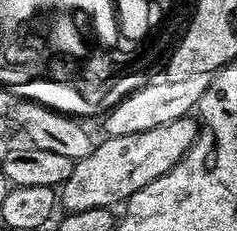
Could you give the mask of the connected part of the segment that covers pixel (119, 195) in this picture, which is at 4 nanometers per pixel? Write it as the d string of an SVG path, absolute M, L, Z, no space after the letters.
M187 118L156 126L156 130L142 130L140 134L107 135L106 140L99 139L92 154L74 161L72 175L60 189L61 207L63 204L66 212L75 212L121 205L136 190L148 186L148 182L156 182L156 178L180 162L199 131L199 125Z

